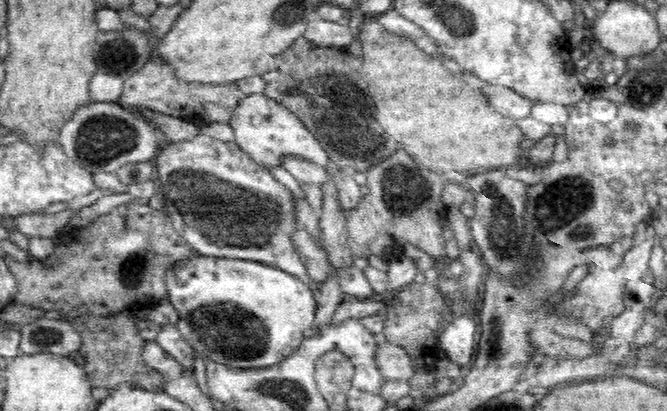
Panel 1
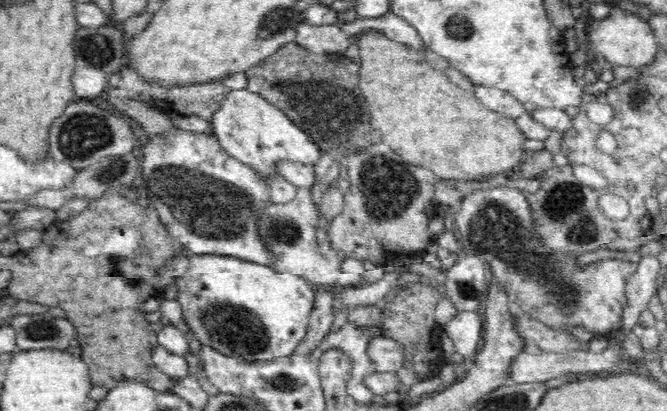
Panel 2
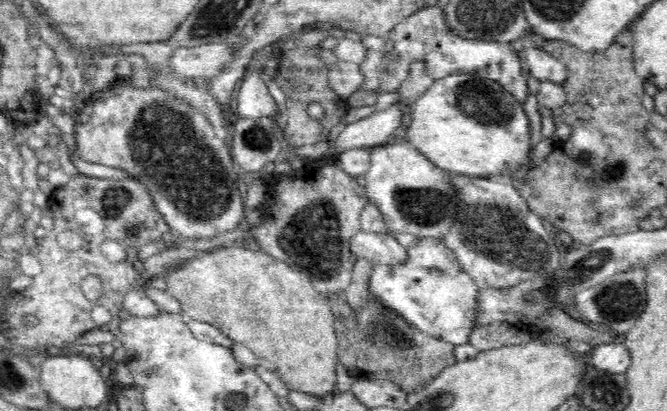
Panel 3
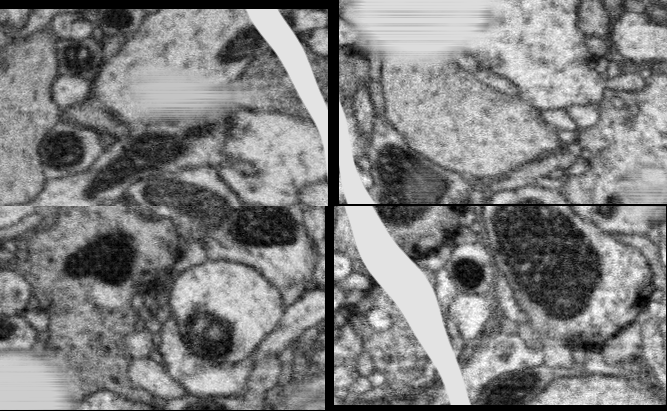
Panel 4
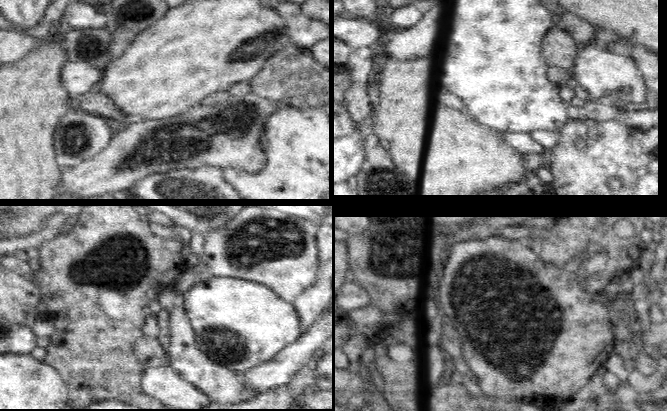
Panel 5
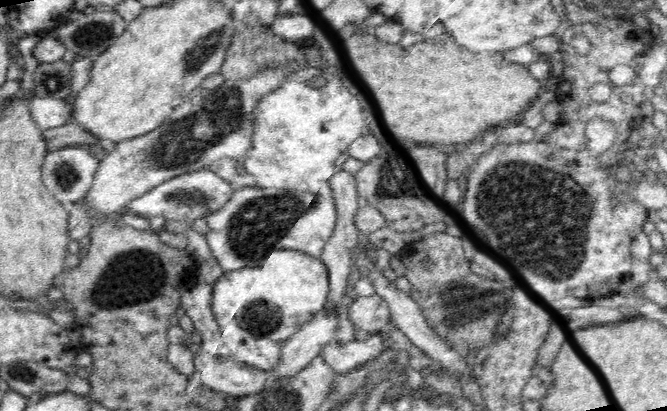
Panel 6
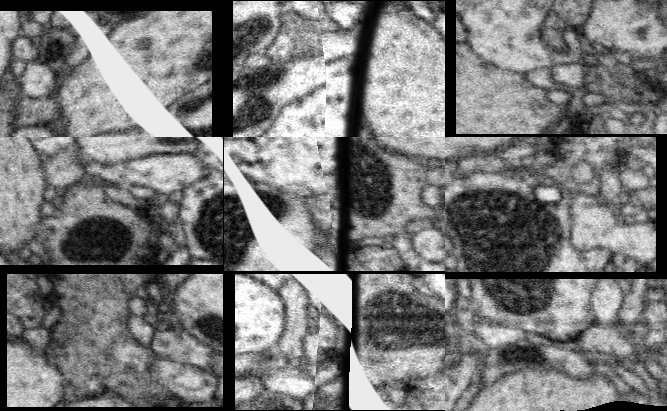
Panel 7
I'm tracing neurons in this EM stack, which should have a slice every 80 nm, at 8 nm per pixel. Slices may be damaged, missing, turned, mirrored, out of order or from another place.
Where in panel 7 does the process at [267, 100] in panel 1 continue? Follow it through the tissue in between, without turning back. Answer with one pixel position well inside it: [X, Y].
[307, 144]

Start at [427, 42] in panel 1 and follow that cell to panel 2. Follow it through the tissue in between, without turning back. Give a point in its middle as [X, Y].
[397, 28]

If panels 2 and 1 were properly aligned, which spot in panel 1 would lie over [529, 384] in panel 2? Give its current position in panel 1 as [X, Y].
[527, 389]

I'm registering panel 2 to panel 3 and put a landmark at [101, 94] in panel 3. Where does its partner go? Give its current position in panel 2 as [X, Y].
[619, 331]

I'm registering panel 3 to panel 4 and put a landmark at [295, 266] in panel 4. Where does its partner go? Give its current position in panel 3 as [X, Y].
[397, 169]

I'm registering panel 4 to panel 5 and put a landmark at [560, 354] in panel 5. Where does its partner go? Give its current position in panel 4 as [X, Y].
[602, 298]

